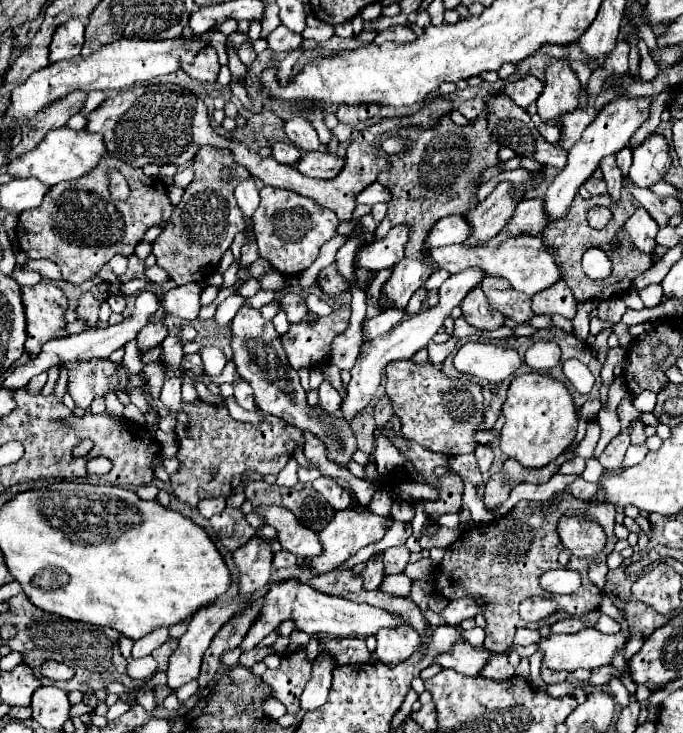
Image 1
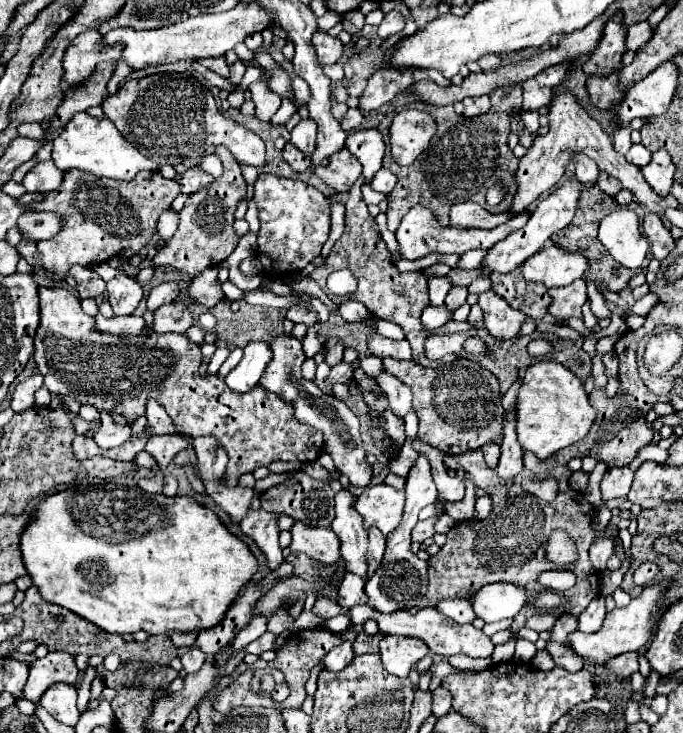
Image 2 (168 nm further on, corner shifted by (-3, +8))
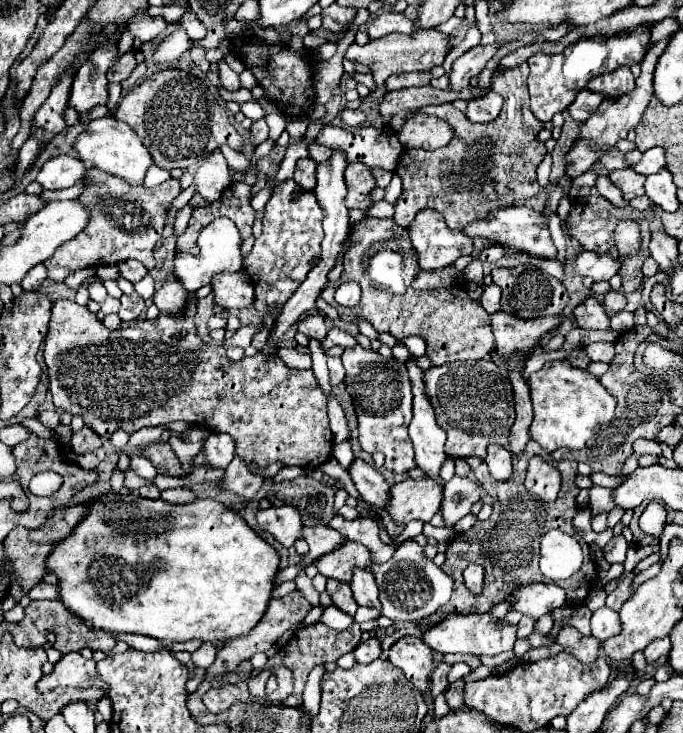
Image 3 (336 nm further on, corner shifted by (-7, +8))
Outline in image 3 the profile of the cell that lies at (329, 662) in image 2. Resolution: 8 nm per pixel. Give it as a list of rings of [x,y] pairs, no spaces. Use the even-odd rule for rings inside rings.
[[[371,637],[369,641],[357,645],[353,653],[357,657],[357,663],[371,663],[381,657],[381,641],[377,637]]]

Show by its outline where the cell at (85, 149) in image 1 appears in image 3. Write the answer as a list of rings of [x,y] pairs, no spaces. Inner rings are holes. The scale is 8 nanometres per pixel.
[[[103,117],[91,121],[87,129],[77,137],[73,149],[87,167],[103,169],[115,177],[125,179],[131,185],[141,185],[147,169],[153,165],[153,157],[147,151],[147,147],[141,143],[139,135],[131,131],[131,127],[125,125],[123,121],[117,121],[115,117]]]

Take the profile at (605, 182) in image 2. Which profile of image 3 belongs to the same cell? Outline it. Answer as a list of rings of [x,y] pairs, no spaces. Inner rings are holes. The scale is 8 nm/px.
[[[627,167],[627,169],[621,169],[621,171],[611,171],[611,173],[609,173],[609,179],[611,179],[615,185],[619,185],[619,189],[623,191],[623,197],[625,197],[627,201],[645,195],[643,183],[645,183],[647,177],[635,173],[635,171],[629,169],[629,167]]]

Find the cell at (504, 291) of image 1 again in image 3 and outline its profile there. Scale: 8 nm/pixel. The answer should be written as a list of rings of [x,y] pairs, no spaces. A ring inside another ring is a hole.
[[[521,263],[517,267],[503,267],[503,269],[493,269],[491,273],[493,283],[501,287],[501,309],[507,313],[513,313],[519,319],[535,319],[543,315],[561,315],[565,305],[569,303],[567,289],[561,285],[559,279],[543,273],[541,269]]]

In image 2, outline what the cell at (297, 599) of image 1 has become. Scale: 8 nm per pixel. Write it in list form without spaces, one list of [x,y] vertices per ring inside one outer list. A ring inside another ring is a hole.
[[[367,603],[365,605],[355,605],[347,609],[347,617],[351,619],[353,625],[363,625],[367,619],[375,619],[379,625],[381,633],[391,633],[391,635],[407,635],[407,637],[417,637],[427,643],[431,653],[451,657],[451,655],[467,655],[467,657],[491,657],[493,653],[493,641],[483,635],[481,629],[475,629],[473,625],[461,625],[443,613],[439,613],[435,607],[425,607],[419,609],[415,615],[411,615],[407,609],[401,609],[399,613],[377,613],[377,609],[371,609]]]

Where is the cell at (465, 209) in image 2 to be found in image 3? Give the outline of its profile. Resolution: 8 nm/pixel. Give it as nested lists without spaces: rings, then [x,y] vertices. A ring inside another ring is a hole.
[[[499,207],[499,209],[495,209],[493,217],[471,221],[463,229],[463,233],[467,233],[469,237],[485,237],[497,245],[507,245],[509,249],[527,253],[531,257],[541,257],[541,259],[555,259],[557,257],[557,249],[551,241],[543,213],[529,209],[529,207]]]

